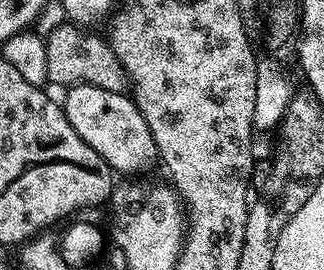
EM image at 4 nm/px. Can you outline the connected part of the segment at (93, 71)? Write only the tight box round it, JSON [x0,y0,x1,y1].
[45,23,129,93]

